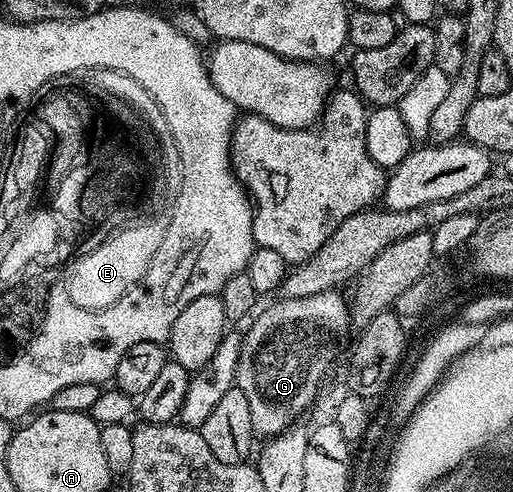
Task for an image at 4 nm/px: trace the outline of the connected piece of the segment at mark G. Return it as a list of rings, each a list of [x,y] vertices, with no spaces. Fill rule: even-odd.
[[[333,290],[306,298],[277,299],[276,304],[251,321],[252,329],[243,333],[235,387],[246,394],[252,431],[257,437],[279,436],[295,416],[302,415],[315,402],[332,344],[339,342],[344,322],[346,326],[346,300],[340,294]]]

